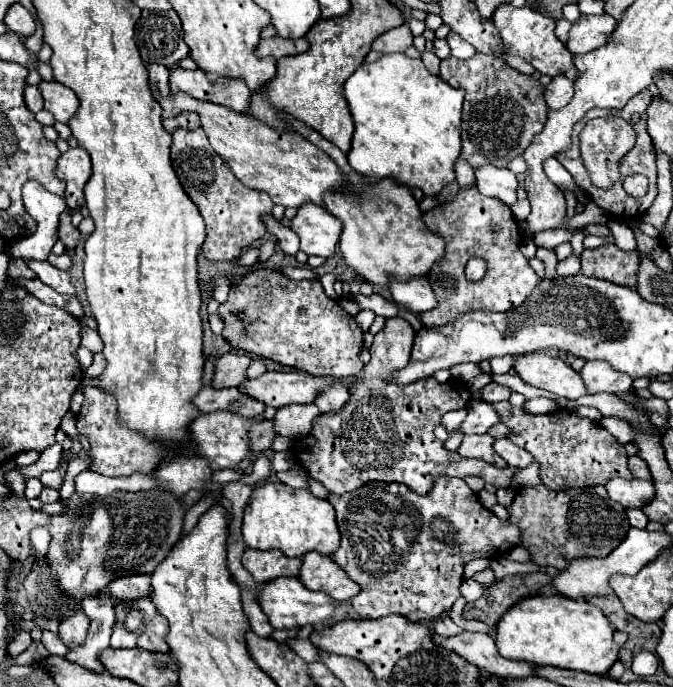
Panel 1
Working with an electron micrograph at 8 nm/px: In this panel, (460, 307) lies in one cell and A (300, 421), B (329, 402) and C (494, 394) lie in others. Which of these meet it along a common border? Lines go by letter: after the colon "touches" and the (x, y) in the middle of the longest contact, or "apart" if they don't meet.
A: apart
B: apart
C: apart

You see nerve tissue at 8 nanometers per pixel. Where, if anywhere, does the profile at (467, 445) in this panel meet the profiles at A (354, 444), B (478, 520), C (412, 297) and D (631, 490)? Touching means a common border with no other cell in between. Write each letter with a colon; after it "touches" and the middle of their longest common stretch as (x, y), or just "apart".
A: touches (481, 460)
B: apart
C: apart
D: apart

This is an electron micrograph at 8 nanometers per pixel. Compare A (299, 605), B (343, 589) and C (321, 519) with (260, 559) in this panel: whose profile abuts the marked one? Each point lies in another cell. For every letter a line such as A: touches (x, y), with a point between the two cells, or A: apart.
A: touches (278, 577)
B: touches (300, 567)
C: touches (274, 549)

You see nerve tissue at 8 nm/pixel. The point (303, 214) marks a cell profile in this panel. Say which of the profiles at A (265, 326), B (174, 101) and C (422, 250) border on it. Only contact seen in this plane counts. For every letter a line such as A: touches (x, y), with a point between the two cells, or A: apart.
A: apart
B: touches (311, 202)
C: touches (339, 221)

